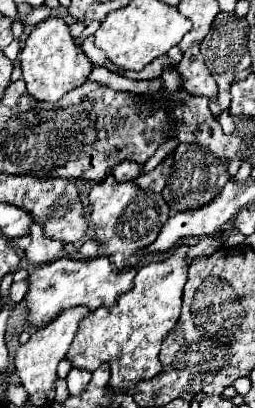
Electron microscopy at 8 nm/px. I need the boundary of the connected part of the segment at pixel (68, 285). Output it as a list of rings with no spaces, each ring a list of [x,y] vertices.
[[[61,257],[53,263],[31,269],[25,281],[29,285],[29,291],[25,293],[27,323],[41,329],[43,325],[49,325],[61,311],[71,307],[87,307],[89,311],[95,311],[97,307],[115,307],[119,295],[129,291],[133,285],[133,271],[119,273],[117,269],[113,269],[107,257],[97,257],[89,261],[73,261]]]

